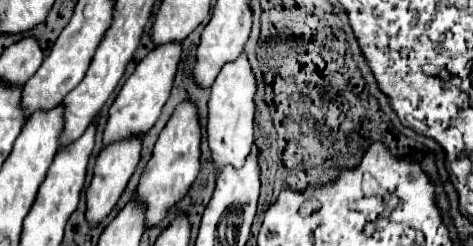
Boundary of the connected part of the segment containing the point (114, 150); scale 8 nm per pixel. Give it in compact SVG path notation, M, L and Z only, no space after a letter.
M133 137L133 139L113 143L107 149L103 149L101 155L97 157L97 163L95 163L95 169L93 169L93 179L91 179L91 183L85 191L85 201L87 201L85 219L87 219L89 227L97 227L111 213L111 209L117 205L123 189L127 187L127 181L131 179L137 163L139 163L141 141L143 141L141 137Z

